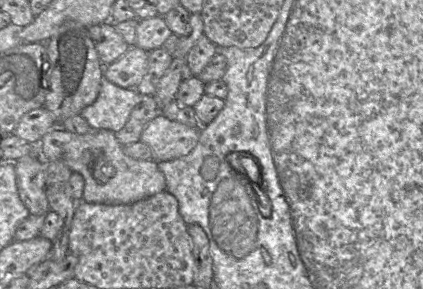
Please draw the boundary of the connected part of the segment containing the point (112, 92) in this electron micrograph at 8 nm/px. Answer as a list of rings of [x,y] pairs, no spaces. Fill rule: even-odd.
[[[103,75],[96,100],[85,107],[80,116],[92,129],[121,130],[129,119],[132,109],[140,102],[141,94],[134,88],[121,88]]]

